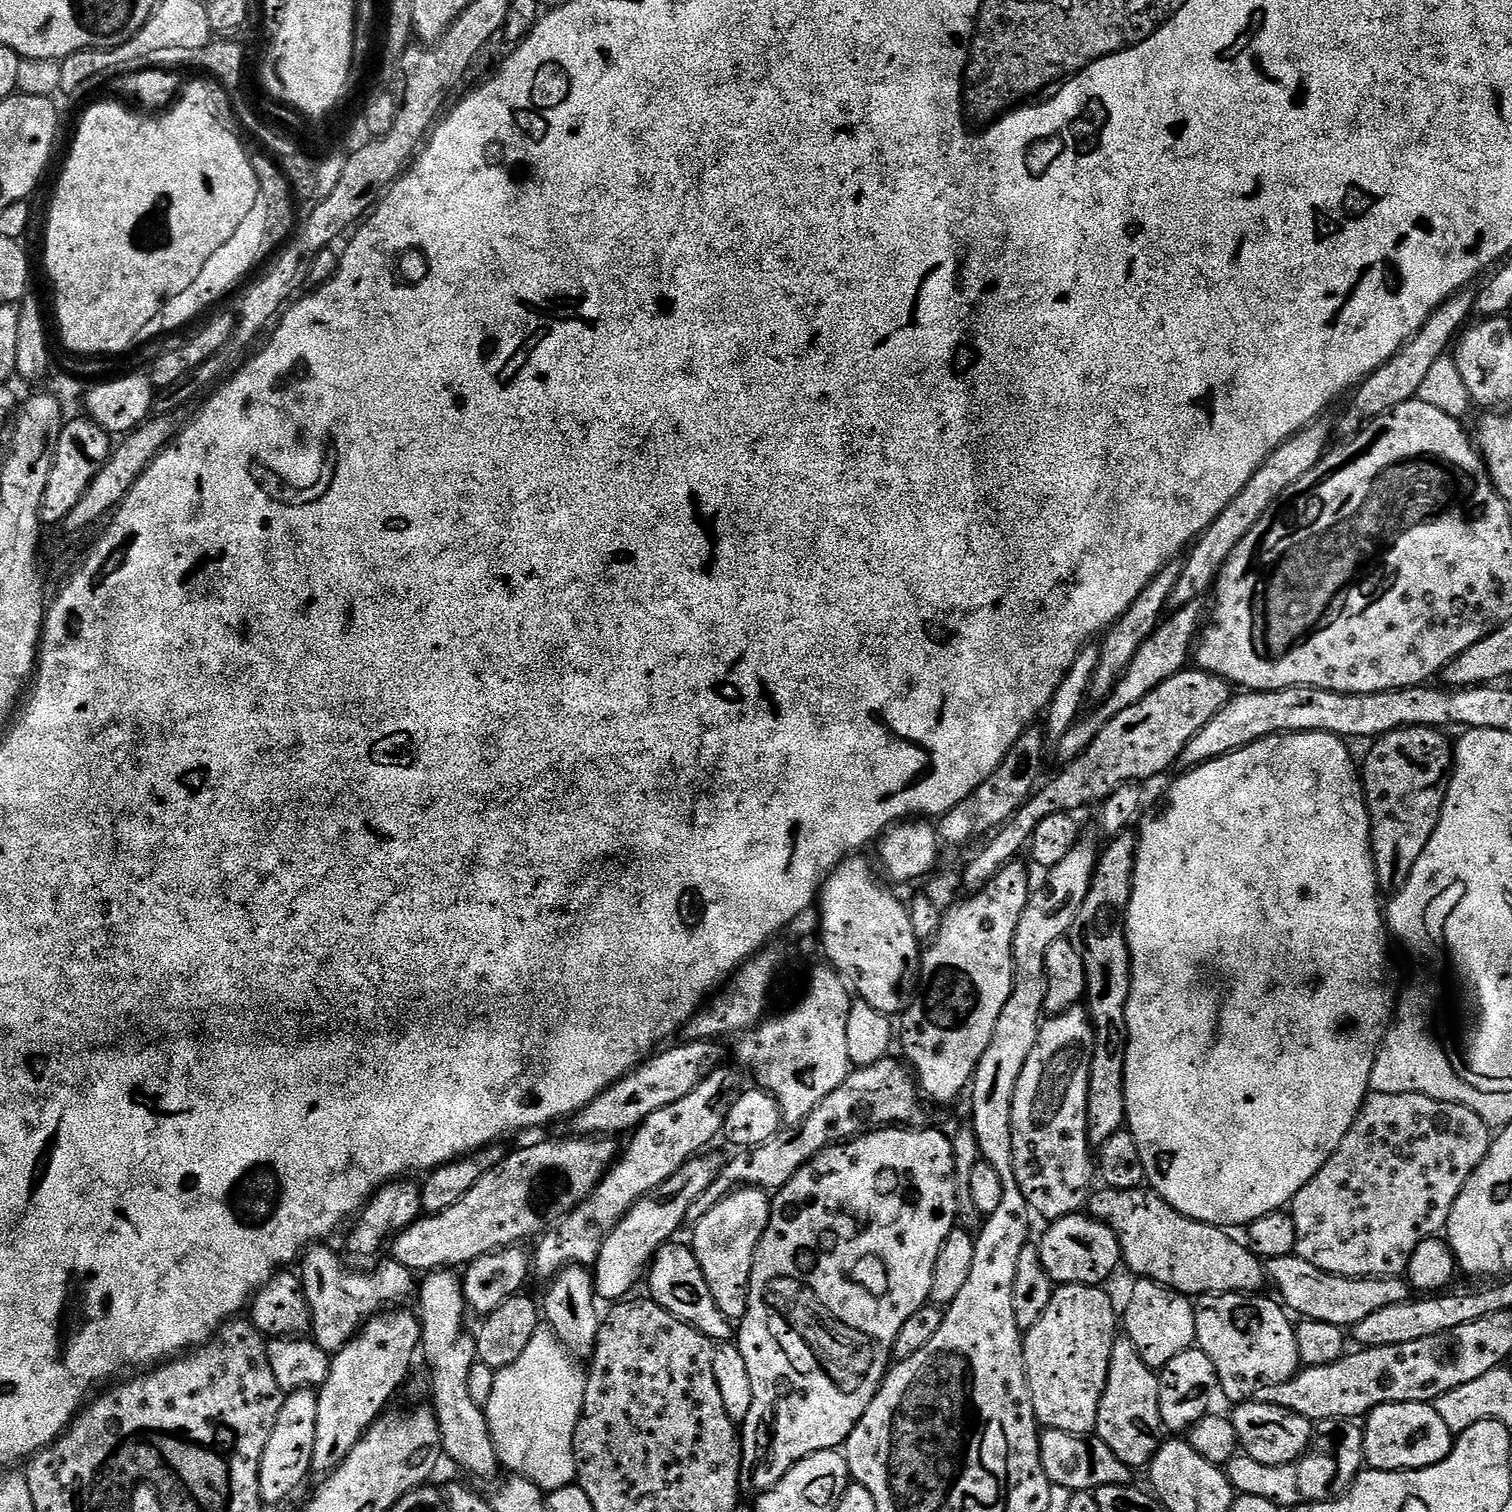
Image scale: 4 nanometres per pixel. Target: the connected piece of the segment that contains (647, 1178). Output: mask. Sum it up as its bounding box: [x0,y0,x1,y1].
[532,1067,741,1281]

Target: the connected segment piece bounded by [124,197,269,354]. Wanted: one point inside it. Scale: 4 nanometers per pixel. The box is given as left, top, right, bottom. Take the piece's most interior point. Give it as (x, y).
(236, 256)

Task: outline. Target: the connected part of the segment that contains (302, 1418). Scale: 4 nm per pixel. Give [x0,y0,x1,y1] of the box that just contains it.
[260,1388,318,1505]

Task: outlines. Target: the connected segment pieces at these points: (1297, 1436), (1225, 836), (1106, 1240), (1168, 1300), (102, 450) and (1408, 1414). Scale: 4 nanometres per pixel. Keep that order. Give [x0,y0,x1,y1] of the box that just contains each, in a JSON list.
[[1230,1402,1314,1466],[1124,732,1390,1230],[1038,1214,1122,1285],[1122,1278,1196,1370],[40,418,114,525],[1363,1404,1454,1472]]

